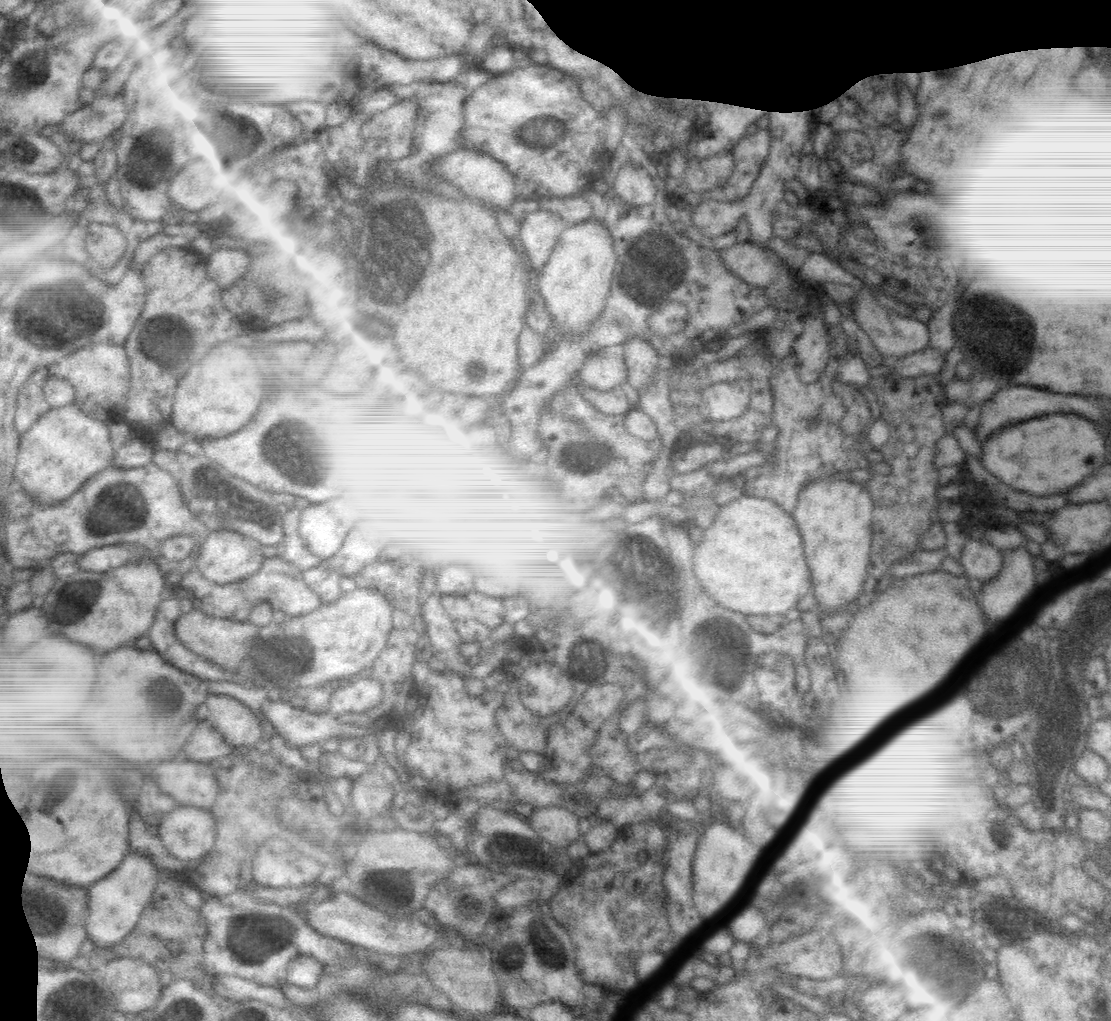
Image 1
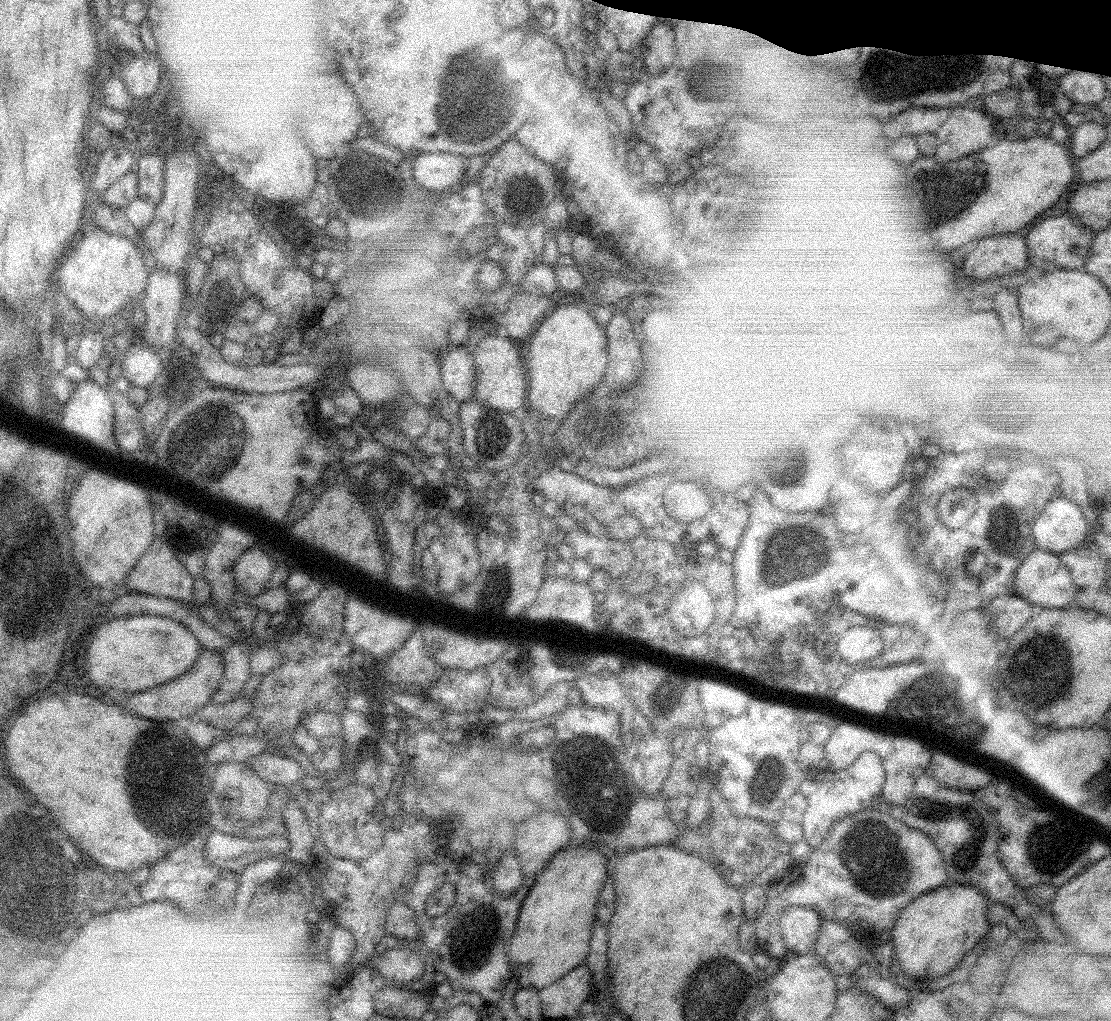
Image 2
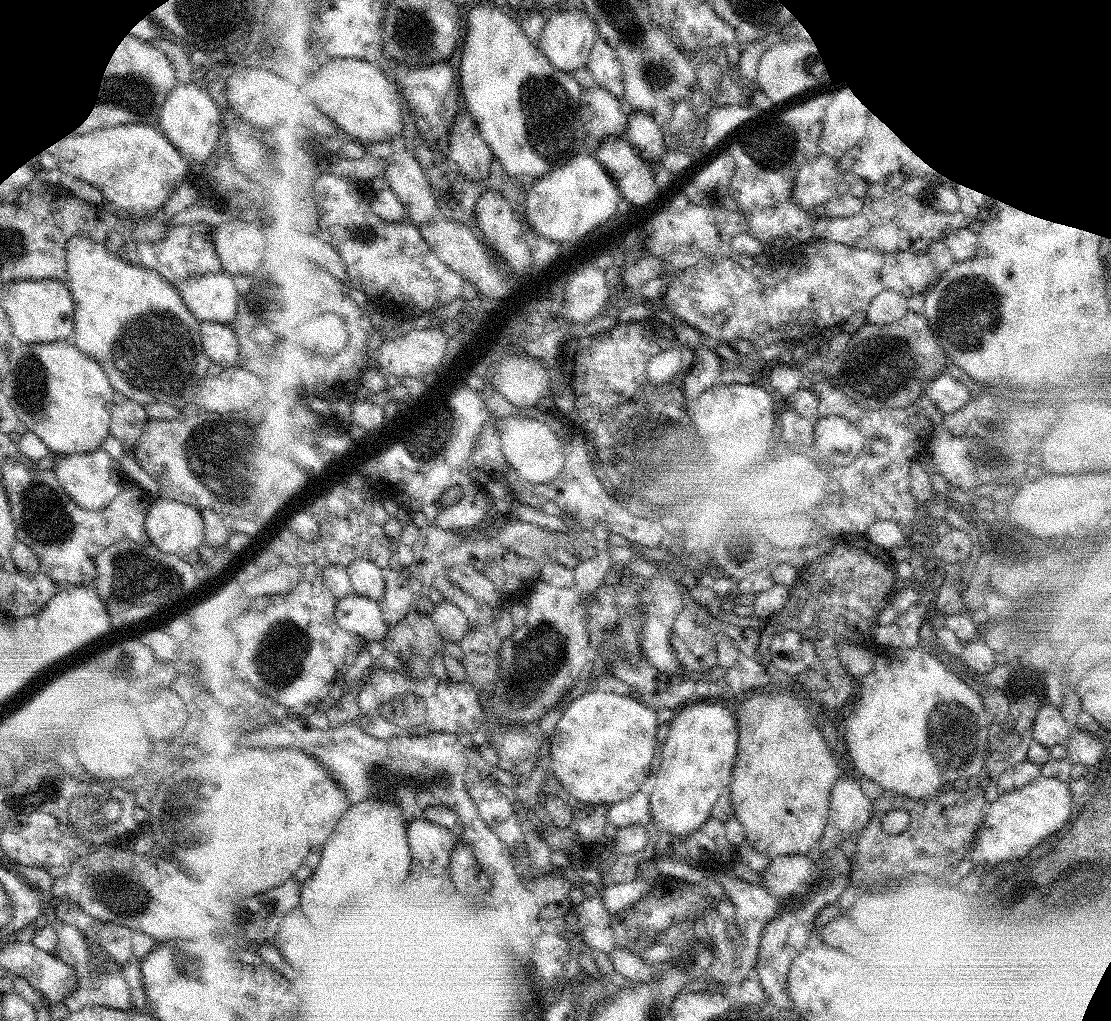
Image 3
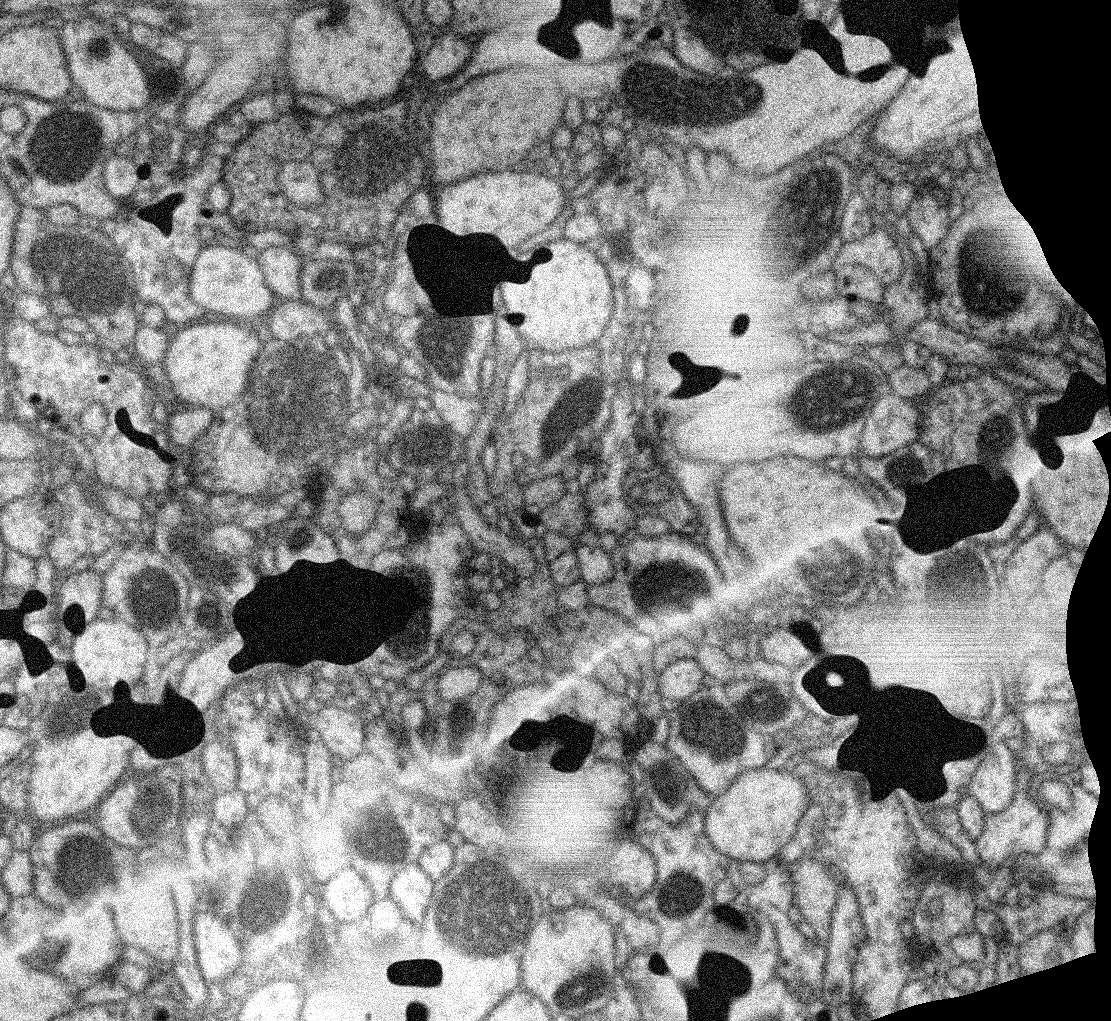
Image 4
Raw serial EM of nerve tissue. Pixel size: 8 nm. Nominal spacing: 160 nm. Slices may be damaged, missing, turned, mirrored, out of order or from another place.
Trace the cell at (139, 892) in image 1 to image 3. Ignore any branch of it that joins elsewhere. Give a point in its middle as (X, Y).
(191, 121)

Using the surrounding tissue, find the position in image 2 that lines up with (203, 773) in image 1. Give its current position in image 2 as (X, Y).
(1023, 585)

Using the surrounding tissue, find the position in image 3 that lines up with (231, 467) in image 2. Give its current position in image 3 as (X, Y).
(914, 734)

